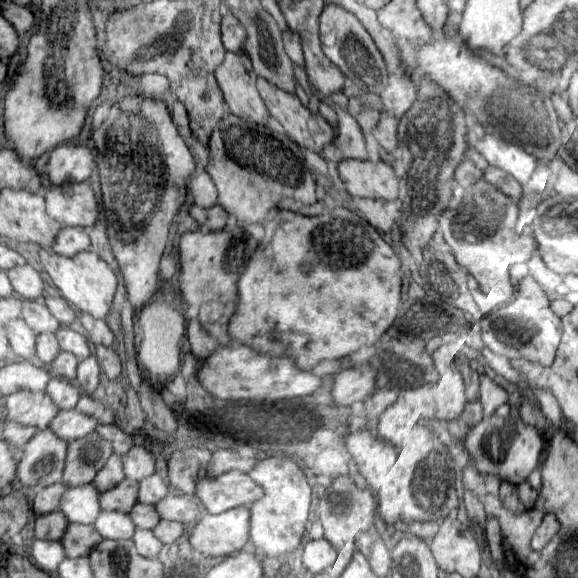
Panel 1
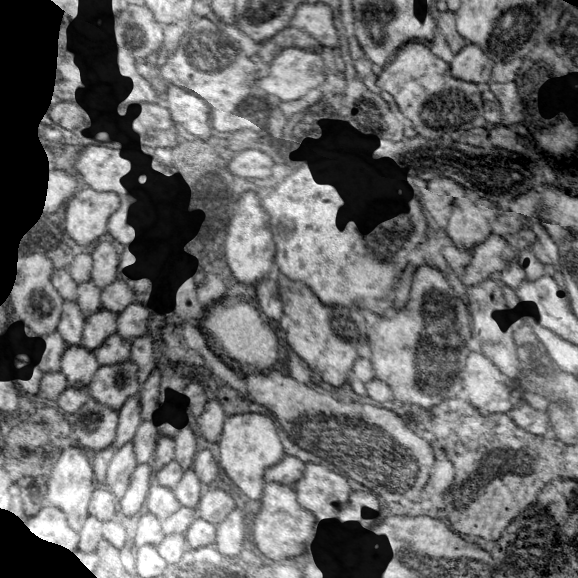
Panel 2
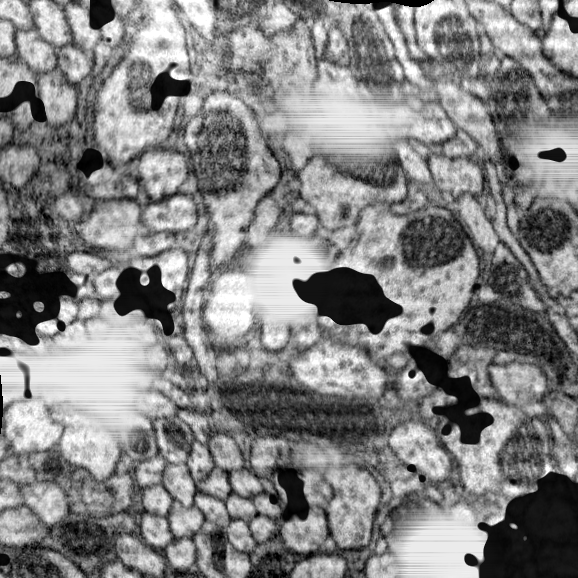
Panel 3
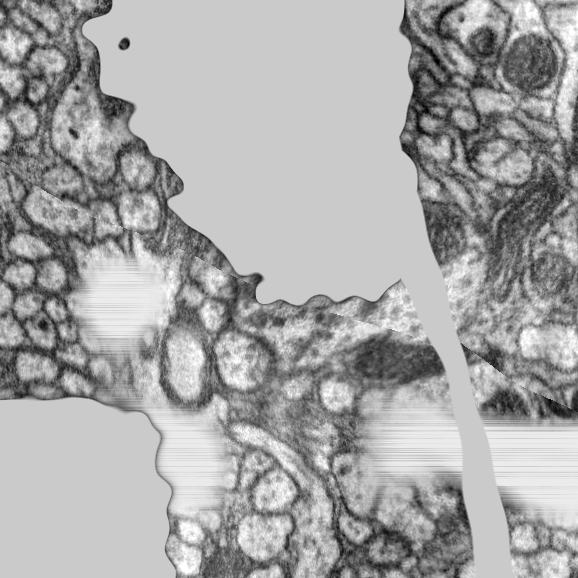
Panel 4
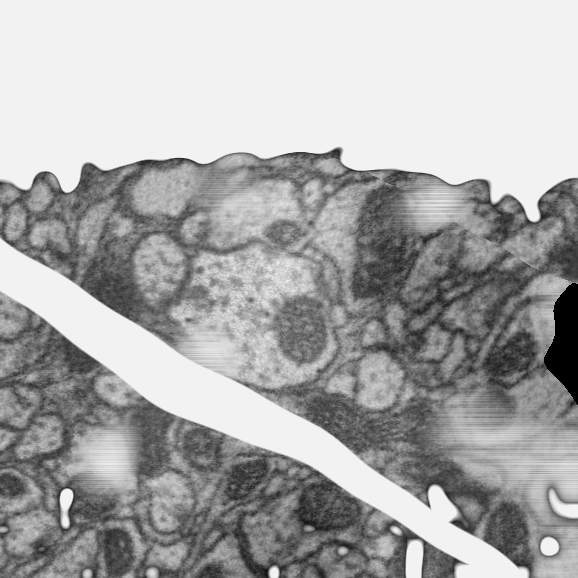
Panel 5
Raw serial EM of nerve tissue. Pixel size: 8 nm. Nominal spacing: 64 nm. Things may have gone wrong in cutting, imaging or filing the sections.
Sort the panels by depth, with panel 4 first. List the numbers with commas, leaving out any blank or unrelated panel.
4, 5, 2, 1, 3

